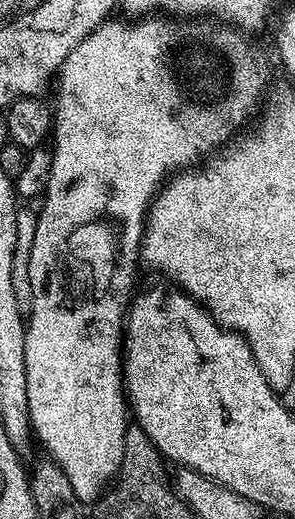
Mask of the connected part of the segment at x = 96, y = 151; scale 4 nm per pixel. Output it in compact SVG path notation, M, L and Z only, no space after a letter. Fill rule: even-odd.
M118 16L111 17L92 36L80 40L76 48L64 60L56 75L58 95L52 98L52 172L46 192L39 207L36 232L33 234L32 251L29 252L29 284L32 298L28 308L32 310L26 320L25 376L28 377L28 404L31 431L47 449L47 455L64 469L76 496L92 496L98 486L113 479L122 466L124 436L128 425L128 399L122 376L122 339L124 323L135 293L134 269L140 266L142 239L146 232L146 213L150 204L171 176L199 165L207 156L213 155L223 145L226 126L233 122L246 122L254 114L270 70L261 52L249 42L247 35L237 26L230 25L213 16L142 16L137 20L121 22Z

